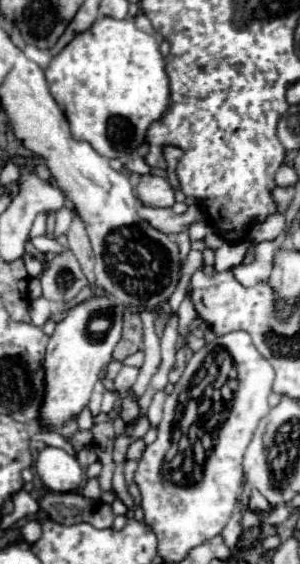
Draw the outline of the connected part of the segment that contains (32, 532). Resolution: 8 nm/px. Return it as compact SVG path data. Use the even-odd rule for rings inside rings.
M29 520L23 528L21 528L21 536L25 536L25 540L29 540L29 544L37 542L41 536L41 526L37 520Z

